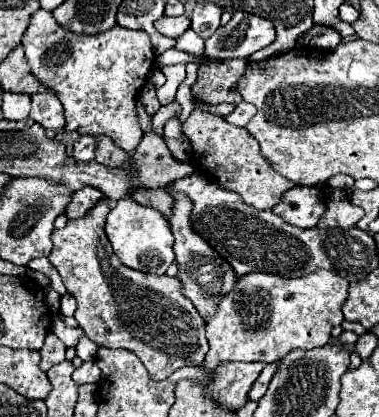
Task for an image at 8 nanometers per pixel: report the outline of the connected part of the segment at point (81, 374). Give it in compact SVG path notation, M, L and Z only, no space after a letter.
M84 362L78 370L72 374L76 384L86 384L86 382L98 382L100 380L100 368L96 368L94 362Z

